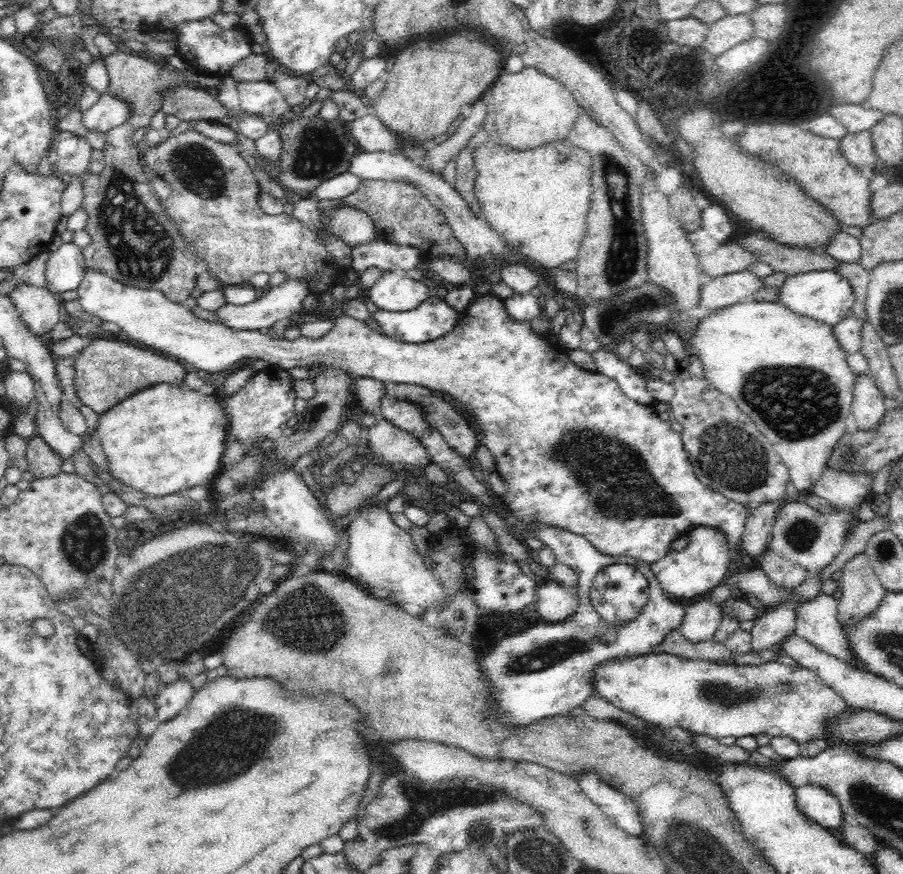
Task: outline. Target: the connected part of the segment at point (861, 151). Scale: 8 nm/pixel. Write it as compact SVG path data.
M870 129L857 133L846 133L840 139L840 151L844 159L848 160L854 167L860 167L869 172L878 162L872 146L872 135Z

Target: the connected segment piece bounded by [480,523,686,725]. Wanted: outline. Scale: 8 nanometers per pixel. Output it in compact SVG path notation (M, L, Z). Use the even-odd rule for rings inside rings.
M534 523L531 534L552 549L558 562L576 571L579 607L561 623L538 624L526 632L498 640L492 651L480 660L491 684L491 696L497 702L493 714L500 725L531 725L541 718L567 715L574 708L584 705L595 694L593 679L597 665L612 662L616 658L652 653L652 647L658 646L666 634L679 630L686 614L685 605L660 588L656 575L650 570L651 563L632 557L602 554L579 534L542 523ZM622 563L628 563L644 574L648 579L650 596L634 620L618 625L608 624L592 604L591 582L605 566Z

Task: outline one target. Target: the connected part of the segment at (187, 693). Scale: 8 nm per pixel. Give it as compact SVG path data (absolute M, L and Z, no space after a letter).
M178 679L164 684L158 697L154 699L157 709L155 718L160 723L172 720L186 708L195 692L187 679Z

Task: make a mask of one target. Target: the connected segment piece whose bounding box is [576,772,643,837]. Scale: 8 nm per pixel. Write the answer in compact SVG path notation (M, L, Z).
M584 772L576 780L586 796L600 806L602 813L614 823L614 826L624 830L625 833L642 836L643 826L640 814L636 804L628 795L614 790L593 772Z

